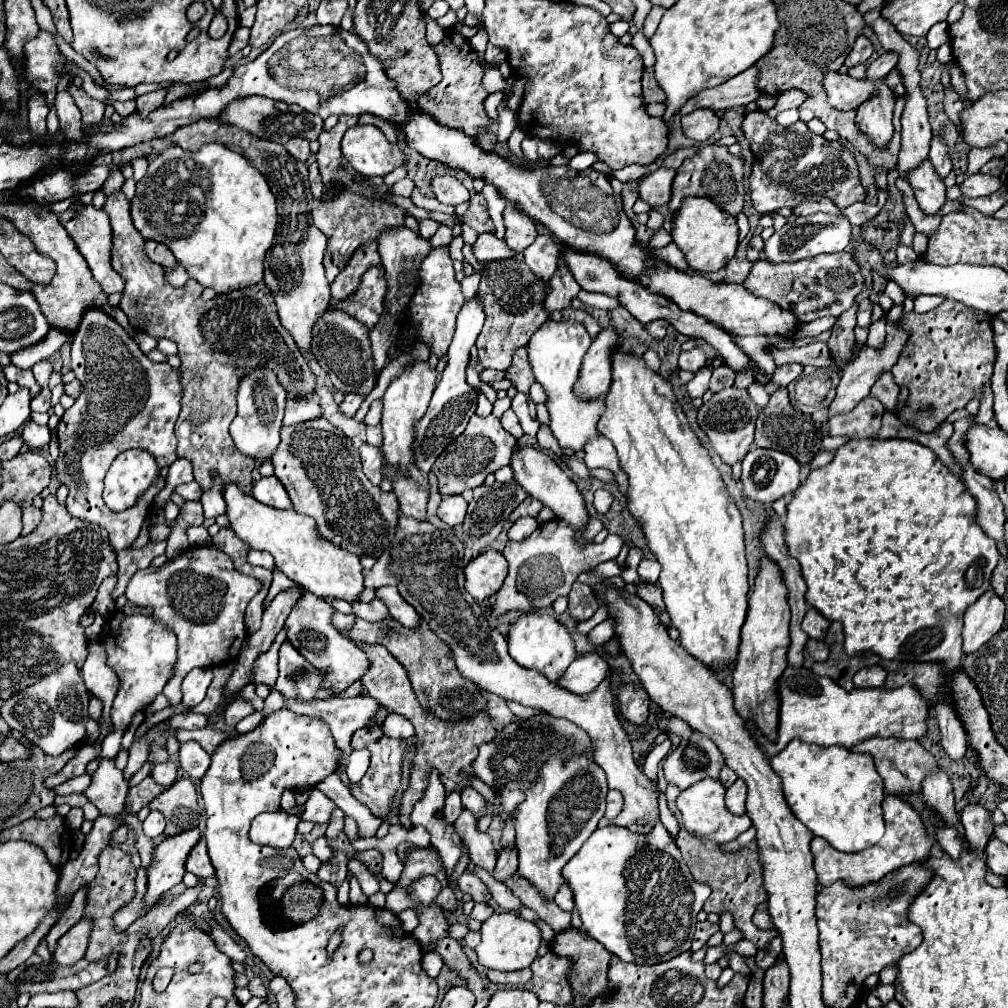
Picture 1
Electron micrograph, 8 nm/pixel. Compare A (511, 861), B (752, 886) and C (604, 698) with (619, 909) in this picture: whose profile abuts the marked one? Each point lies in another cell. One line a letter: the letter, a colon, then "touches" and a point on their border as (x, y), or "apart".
A: apart
B: touches (692, 873)
C: touches (615, 824)

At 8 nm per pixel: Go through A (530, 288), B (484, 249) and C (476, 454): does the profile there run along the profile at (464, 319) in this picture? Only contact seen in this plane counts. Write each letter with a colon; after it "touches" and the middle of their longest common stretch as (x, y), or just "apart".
A: touches (484, 318)
B: apart
C: touches (452, 440)

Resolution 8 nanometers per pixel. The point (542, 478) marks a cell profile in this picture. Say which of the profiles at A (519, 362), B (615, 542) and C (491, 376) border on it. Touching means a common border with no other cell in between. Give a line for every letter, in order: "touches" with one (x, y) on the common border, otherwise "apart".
A: apart
B: touches (570, 525)
C: apart

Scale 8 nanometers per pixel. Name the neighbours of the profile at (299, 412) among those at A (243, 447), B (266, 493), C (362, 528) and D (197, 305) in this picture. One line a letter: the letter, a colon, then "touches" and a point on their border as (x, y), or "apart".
A: touches (284, 410)
B: apart
C: touches (302, 422)
D: touches (299, 397)

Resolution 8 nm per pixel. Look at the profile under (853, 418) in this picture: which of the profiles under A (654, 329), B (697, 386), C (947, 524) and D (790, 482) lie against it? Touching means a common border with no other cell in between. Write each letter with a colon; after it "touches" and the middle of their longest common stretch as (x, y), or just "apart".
A: apart
B: apart
C: touches (862, 438)
D: apart

